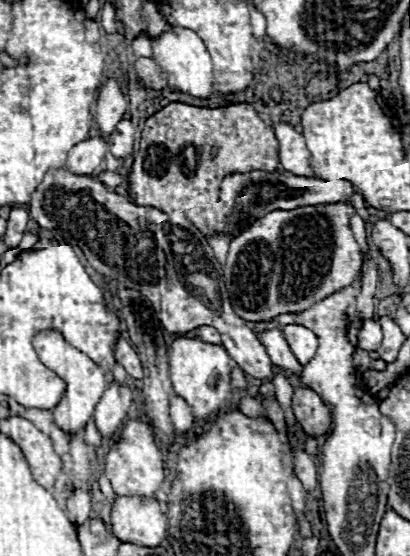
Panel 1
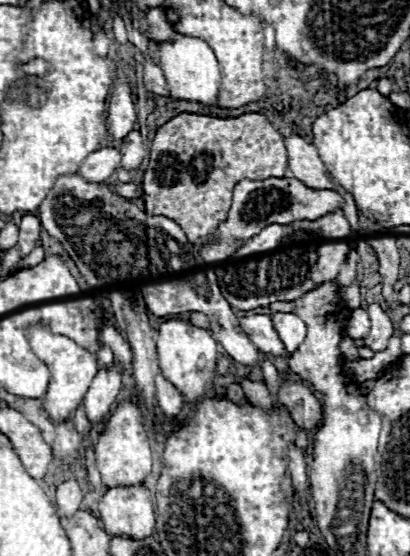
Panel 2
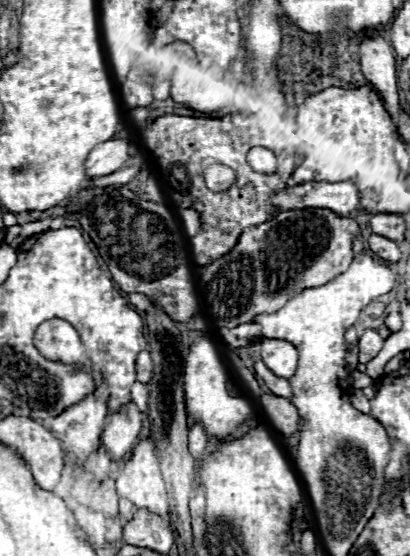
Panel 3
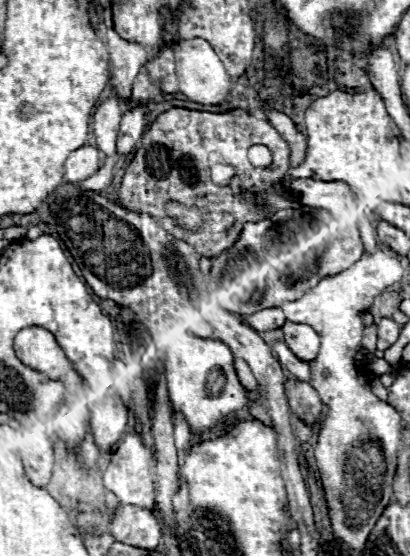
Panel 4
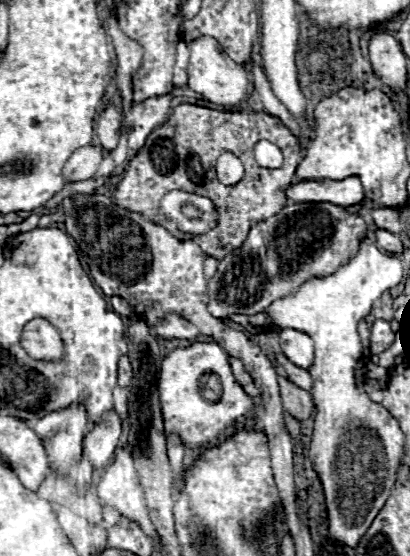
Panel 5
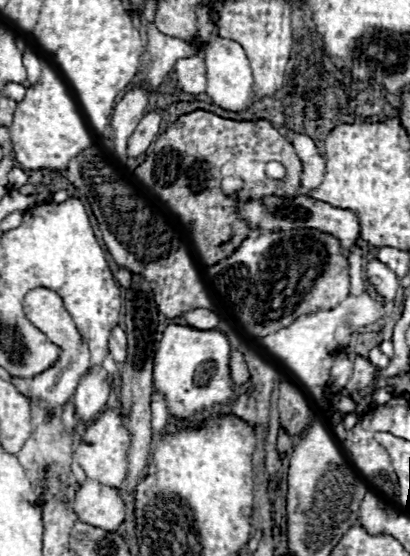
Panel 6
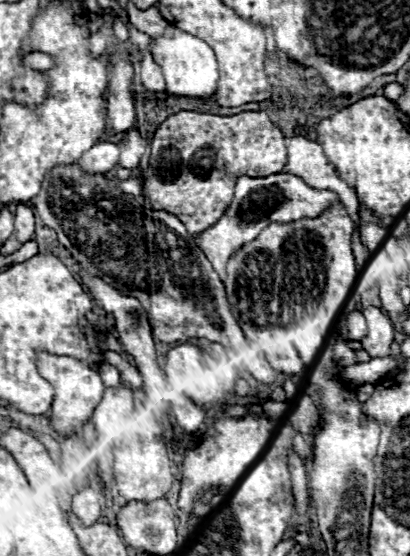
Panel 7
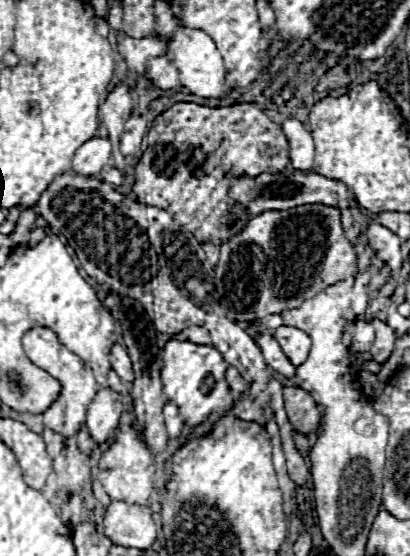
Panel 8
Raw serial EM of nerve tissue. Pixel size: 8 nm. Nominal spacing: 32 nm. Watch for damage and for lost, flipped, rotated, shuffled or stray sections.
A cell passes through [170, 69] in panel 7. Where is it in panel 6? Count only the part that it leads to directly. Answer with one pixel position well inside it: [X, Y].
[230, 83]

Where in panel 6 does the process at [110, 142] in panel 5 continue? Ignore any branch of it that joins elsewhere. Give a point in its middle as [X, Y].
[128, 115]

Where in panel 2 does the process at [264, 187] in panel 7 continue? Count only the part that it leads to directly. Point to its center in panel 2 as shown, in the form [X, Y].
[277, 201]

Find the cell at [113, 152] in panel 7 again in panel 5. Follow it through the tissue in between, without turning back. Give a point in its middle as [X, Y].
[82, 166]

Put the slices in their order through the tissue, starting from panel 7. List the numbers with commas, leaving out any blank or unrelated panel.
7, 2, 1, 8, 6, 4, 3, 5

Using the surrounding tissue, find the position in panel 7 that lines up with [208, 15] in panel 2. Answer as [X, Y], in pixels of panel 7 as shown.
[208, 13]

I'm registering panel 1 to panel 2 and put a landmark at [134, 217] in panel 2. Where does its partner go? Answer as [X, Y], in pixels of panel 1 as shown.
[123, 205]

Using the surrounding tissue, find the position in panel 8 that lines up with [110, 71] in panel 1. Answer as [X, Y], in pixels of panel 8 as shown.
[118, 70]

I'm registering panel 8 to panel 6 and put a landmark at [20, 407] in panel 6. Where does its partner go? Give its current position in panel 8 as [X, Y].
[35, 444]

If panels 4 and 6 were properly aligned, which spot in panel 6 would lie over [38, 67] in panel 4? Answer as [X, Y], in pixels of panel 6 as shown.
[65, 53]

